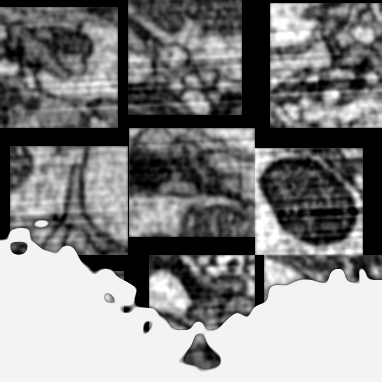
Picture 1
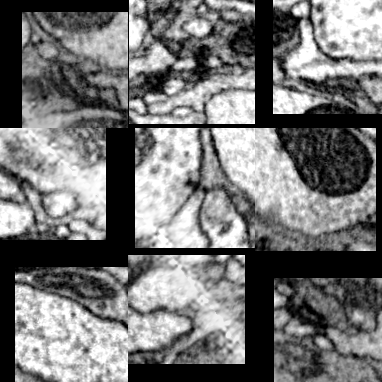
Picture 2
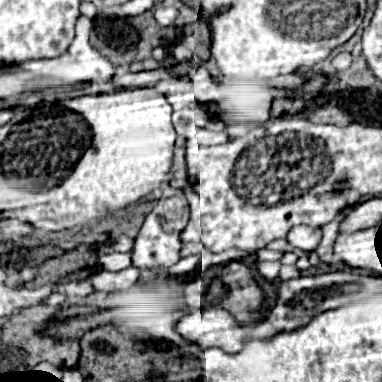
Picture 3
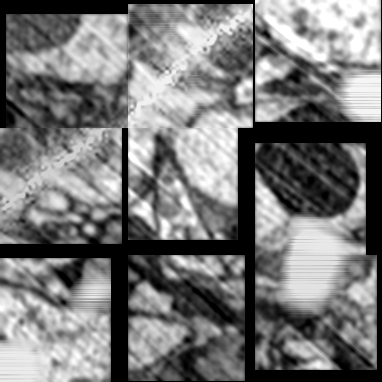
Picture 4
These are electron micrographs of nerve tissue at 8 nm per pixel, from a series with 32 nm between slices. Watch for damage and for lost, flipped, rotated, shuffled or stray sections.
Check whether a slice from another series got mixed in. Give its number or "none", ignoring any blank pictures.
none

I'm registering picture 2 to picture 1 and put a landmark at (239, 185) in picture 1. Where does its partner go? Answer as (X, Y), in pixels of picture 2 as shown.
(114, 97)

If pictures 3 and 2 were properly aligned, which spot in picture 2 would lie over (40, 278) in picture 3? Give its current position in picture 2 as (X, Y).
(345, 321)

